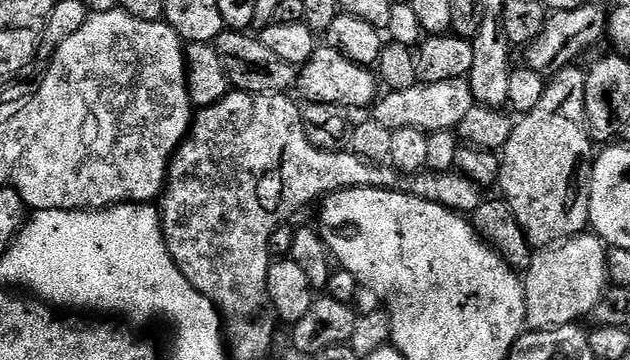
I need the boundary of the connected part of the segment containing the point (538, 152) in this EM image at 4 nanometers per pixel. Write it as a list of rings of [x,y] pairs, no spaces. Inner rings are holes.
[[[571,64],[565,66],[563,70],[553,75],[545,83],[543,88],[543,96],[537,101],[536,108],[527,114],[521,115],[515,121],[512,128],[512,136],[508,136],[508,144],[504,144],[504,148],[500,152],[500,161],[502,167],[498,173],[497,185],[502,186],[500,190],[501,197],[506,199],[507,204],[512,208],[512,216],[516,216],[516,220],[520,224],[520,228],[526,233],[526,238],[530,241],[531,247],[541,248],[543,246],[551,246],[553,242],[562,242],[566,238],[572,238],[575,234],[581,234],[590,225],[590,167],[596,157],[596,146],[591,141],[589,128],[586,126],[585,118],[585,82],[586,74],[581,70],[578,71],[577,65]]]

